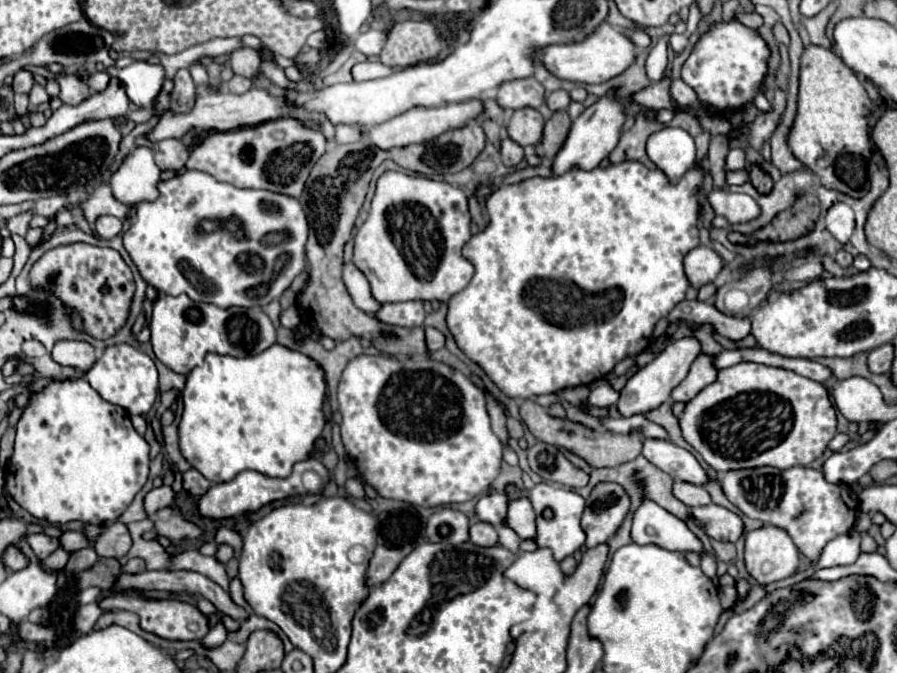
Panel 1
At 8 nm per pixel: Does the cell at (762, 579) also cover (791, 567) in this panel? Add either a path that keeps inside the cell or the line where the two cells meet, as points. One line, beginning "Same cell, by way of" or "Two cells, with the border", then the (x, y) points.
Same cell, by way of (776, 572)

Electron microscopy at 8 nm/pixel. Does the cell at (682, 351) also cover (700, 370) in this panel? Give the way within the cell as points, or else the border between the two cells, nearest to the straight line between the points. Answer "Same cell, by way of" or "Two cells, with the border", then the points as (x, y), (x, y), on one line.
Two cells, with the border (670, 401), (673, 389), (685, 379), (693, 361), (700, 354)

